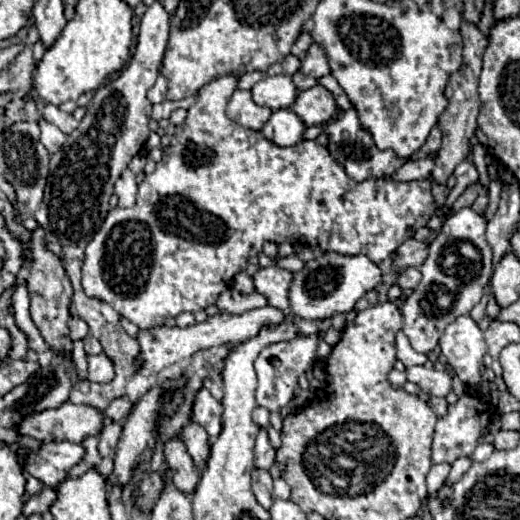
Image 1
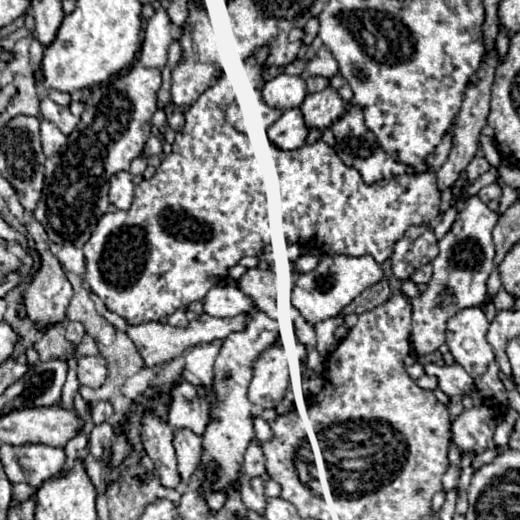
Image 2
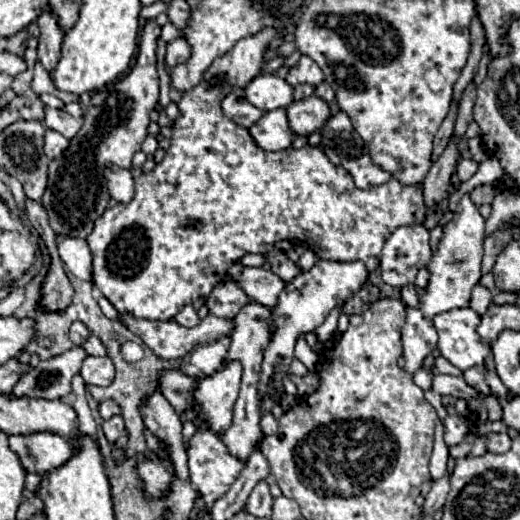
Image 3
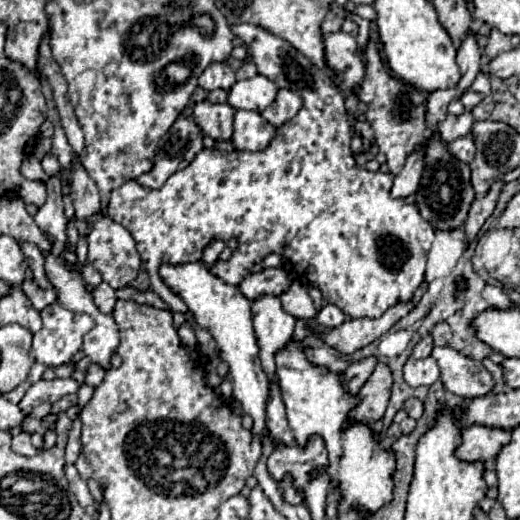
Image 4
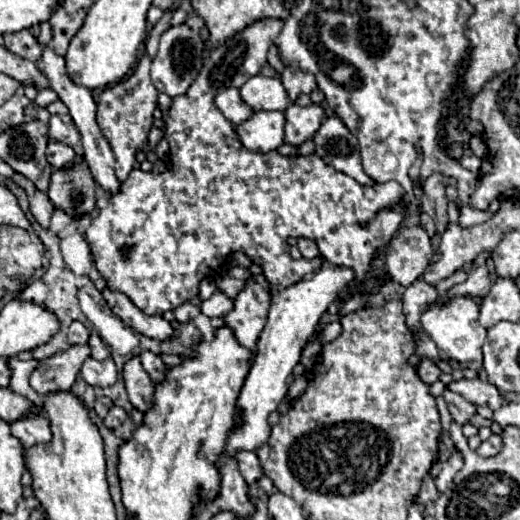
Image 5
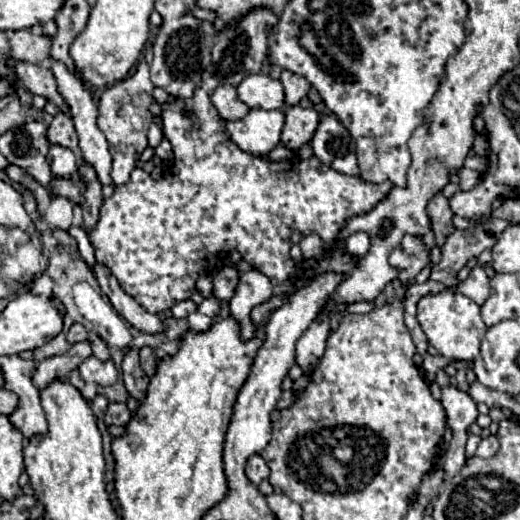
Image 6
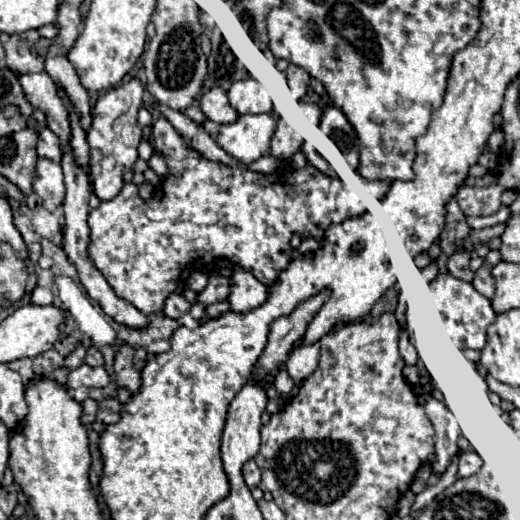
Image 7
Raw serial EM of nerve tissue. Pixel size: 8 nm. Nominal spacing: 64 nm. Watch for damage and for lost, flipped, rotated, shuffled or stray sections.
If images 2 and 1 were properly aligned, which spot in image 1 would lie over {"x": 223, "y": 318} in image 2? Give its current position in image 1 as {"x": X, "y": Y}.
{"x": 230, "y": 318}

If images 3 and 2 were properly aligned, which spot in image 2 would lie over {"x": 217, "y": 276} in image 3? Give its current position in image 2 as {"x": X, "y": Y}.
{"x": 211, "y": 278}

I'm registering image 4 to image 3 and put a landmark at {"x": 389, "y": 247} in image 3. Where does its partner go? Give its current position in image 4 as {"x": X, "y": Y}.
{"x": 130, "y": 247}

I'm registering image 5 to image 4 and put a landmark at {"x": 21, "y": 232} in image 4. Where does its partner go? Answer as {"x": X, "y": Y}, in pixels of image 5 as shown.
{"x": 498, "y": 232}

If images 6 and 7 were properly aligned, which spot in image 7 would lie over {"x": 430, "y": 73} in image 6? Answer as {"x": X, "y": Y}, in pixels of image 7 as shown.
{"x": 445, "y": 65}

